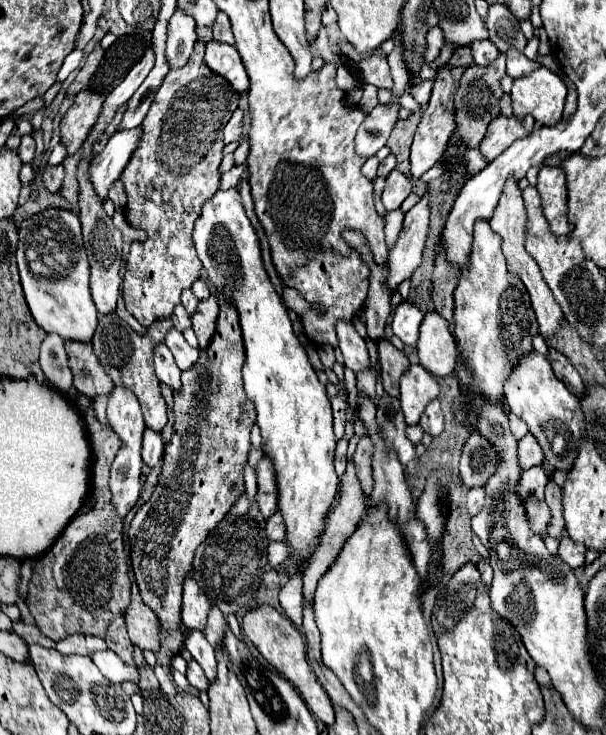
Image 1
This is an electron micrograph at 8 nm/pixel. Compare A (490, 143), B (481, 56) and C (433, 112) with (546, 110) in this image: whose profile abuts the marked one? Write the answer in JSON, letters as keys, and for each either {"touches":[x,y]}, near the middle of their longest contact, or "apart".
{"A":{"touches":[525,117]},"B":"apart","C":"apart"}

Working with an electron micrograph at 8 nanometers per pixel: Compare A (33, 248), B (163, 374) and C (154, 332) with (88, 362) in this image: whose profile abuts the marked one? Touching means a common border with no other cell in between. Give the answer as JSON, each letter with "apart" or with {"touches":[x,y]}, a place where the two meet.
{"A":{"touches":[78,341]},"B":"apart","C":{"touches":[101,365]}}

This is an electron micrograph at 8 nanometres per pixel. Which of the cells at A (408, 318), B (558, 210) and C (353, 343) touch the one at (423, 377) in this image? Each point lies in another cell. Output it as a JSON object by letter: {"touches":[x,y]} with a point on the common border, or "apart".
{"A":"apart","B":"apart","C":"apart"}

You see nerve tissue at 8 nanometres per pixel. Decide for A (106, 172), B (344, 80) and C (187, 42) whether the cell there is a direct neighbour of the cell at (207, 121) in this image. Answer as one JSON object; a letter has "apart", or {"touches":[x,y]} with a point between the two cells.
{"A":{"touches":[133,153]},"B":"apart","C":{"touches":[188,59]}}

